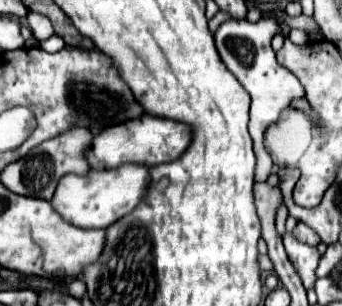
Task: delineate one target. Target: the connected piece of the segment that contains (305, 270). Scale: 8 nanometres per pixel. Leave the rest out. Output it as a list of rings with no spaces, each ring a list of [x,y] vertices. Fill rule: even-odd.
[[[292,233],[284,235],[284,247],[286,247],[290,263],[294,263],[294,269],[298,269],[302,285],[306,289],[314,289],[314,283],[318,279],[316,267],[318,267],[318,259],[320,259],[320,253],[316,251],[316,247],[310,247],[310,245],[296,241],[292,237]]]

